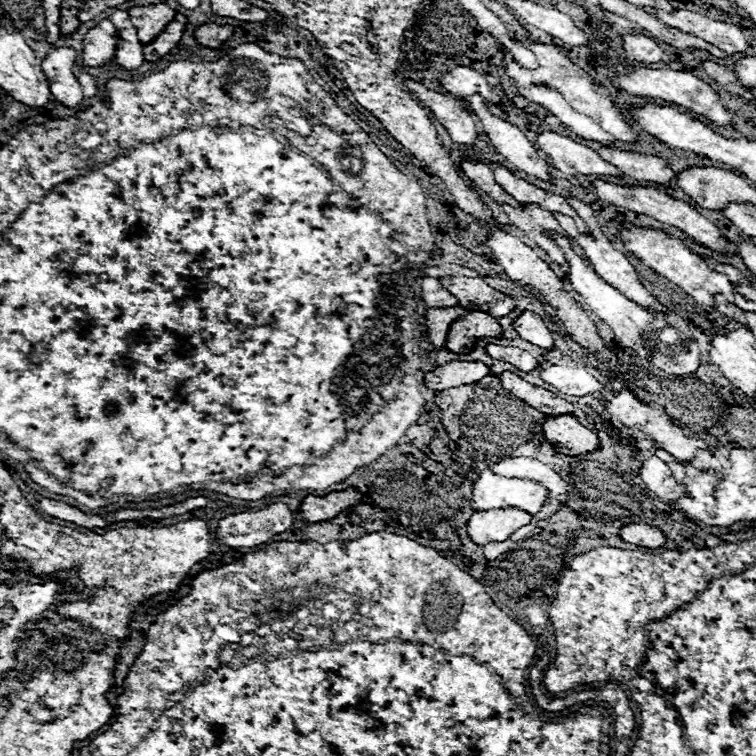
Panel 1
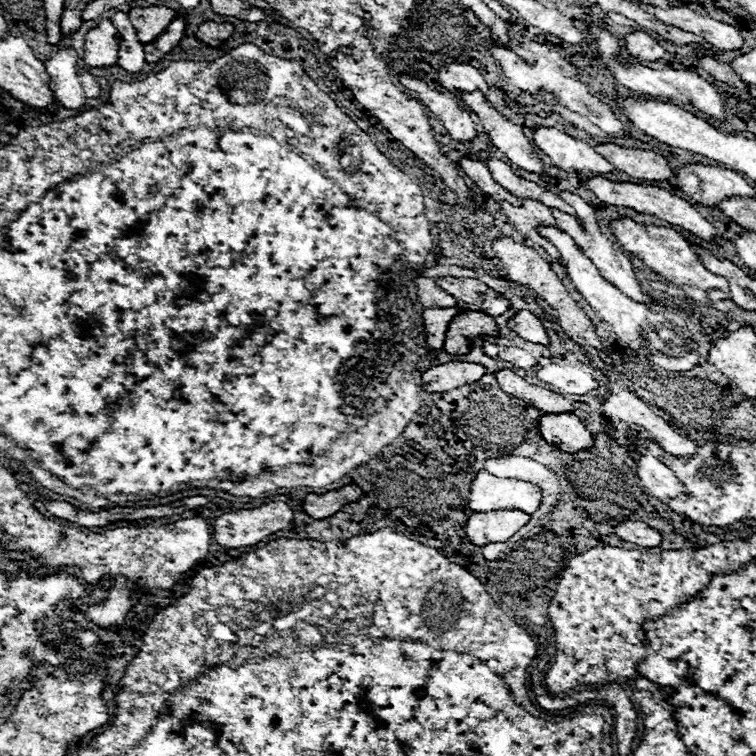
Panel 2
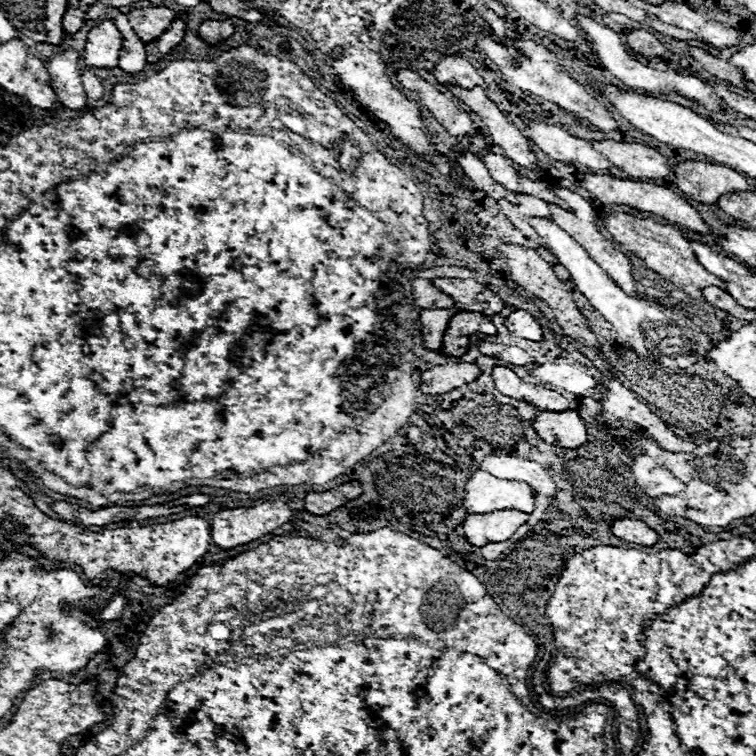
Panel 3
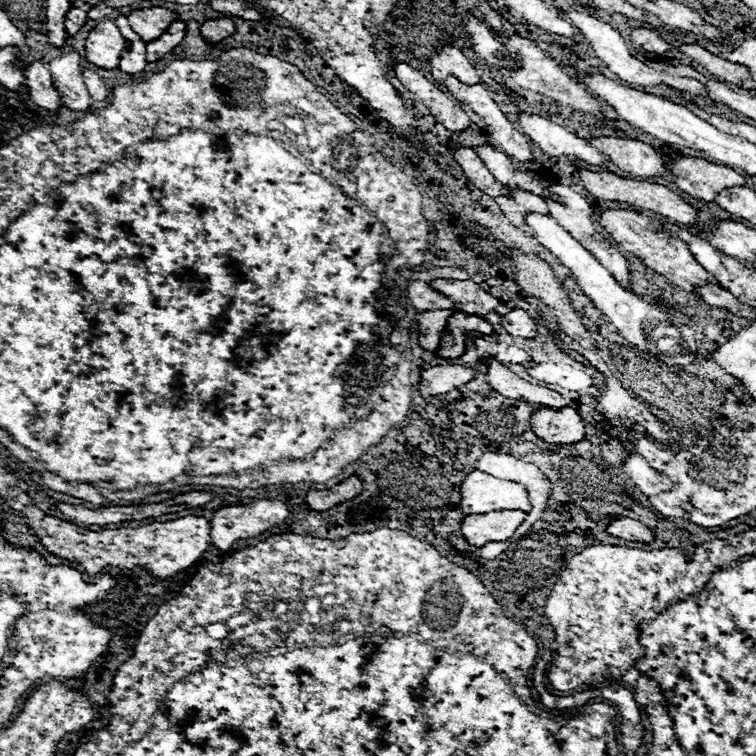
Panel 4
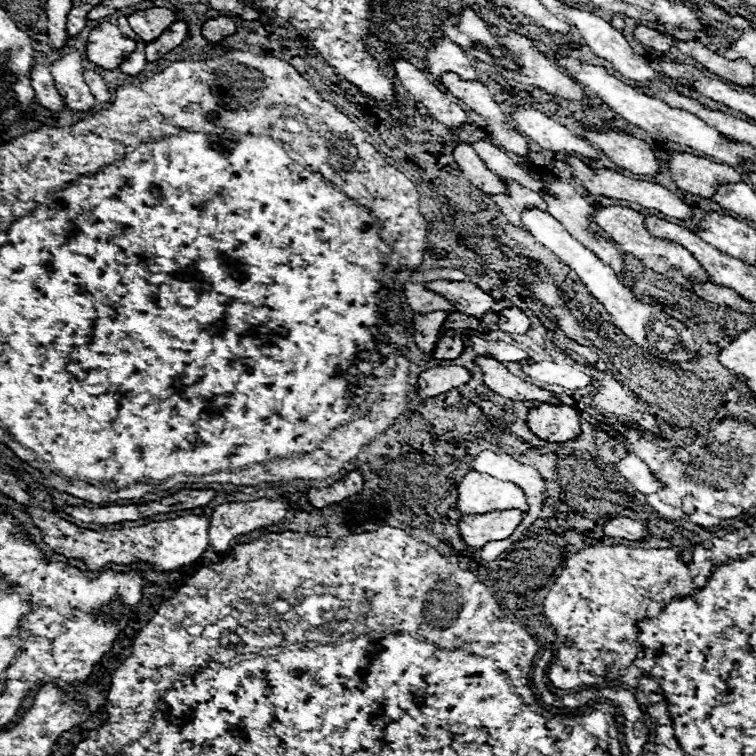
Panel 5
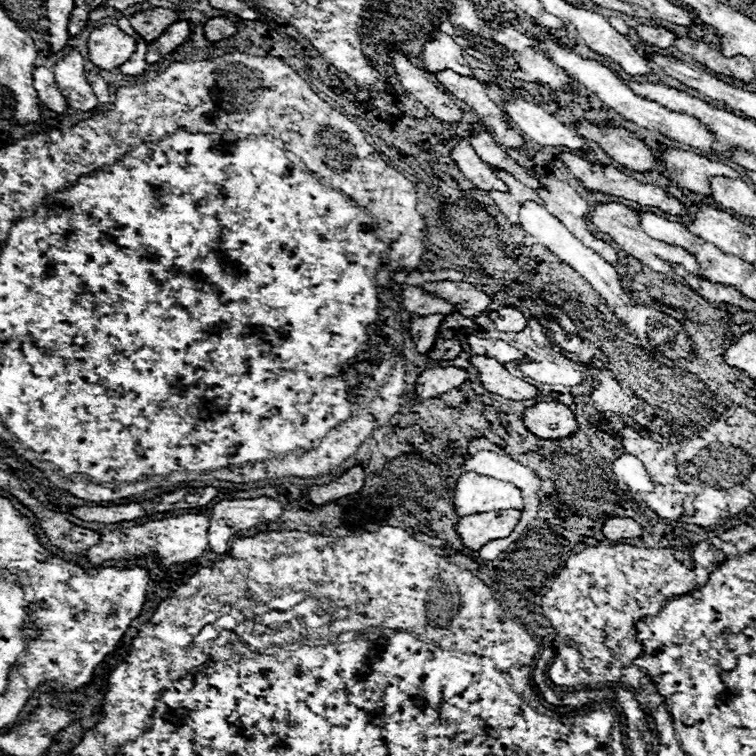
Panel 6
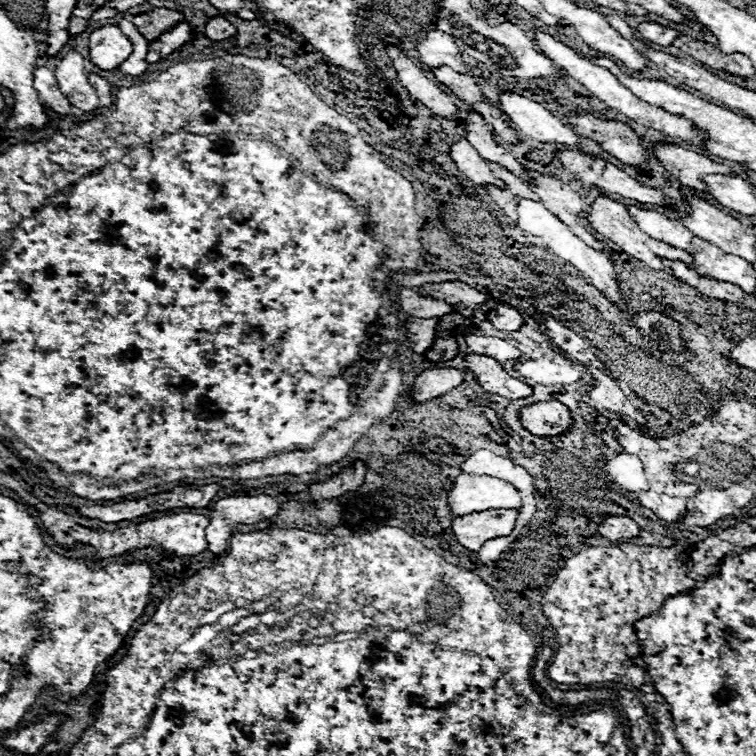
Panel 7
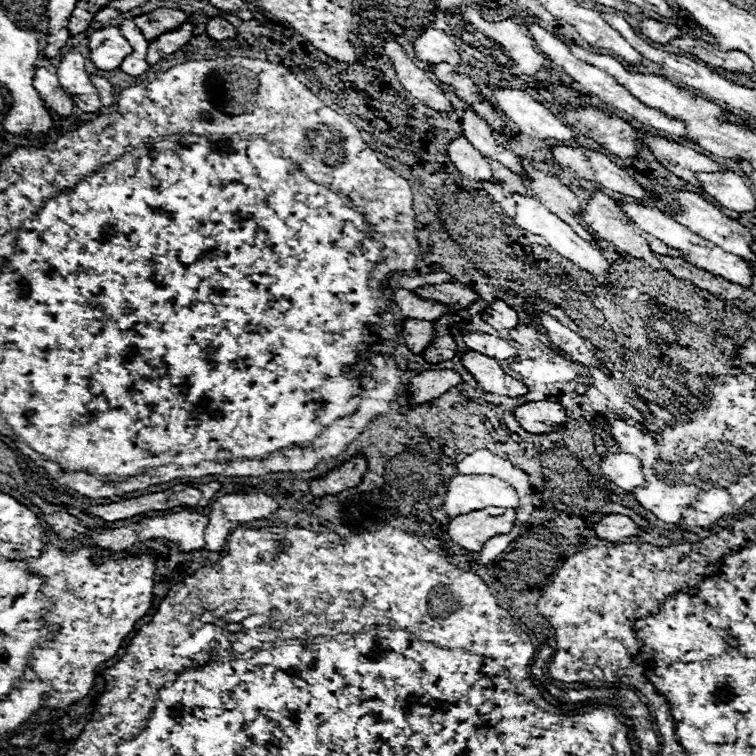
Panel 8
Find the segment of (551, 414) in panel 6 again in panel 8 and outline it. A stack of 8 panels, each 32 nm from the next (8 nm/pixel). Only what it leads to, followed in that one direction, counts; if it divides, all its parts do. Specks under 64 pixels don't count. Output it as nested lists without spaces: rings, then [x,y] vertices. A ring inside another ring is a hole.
[[[542,400],[542,402],[520,404],[520,408],[516,406],[514,418],[524,430],[532,434],[544,434],[544,432],[556,432],[566,420],[566,412],[558,402]]]

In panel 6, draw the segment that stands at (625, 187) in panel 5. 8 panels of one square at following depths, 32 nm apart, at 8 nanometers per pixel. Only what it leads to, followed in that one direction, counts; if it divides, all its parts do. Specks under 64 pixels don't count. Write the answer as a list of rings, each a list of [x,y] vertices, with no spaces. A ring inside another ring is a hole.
[[[562,152],[560,154],[560,160],[566,164],[566,168],[584,184],[584,188],[588,190],[596,190],[596,192],[602,192],[602,194],[614,194],[614,196],[620,196],[620,198],[626,198],[626,200],[634,200],[642,206],[656,206],[668,214],[686,214],[686,208],[676,200],[672,198],[670,194],[666,194],[660,186],[652,186],[652,184],[644,184],[644,182],[638,182],[630,176],[626,176],[624,172],[616,170],[614,166],[602,166],[602,164],[596,164],[596,162],[590,162],[588,158],[576,154],[576,152]]]

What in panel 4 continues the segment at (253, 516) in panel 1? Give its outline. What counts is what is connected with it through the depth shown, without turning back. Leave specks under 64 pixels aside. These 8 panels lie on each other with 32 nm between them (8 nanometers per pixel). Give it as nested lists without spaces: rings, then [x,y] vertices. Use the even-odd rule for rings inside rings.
[[[256,500],[252,504],[222,506],[212,516],[210,540],[218,550],[230,550],[236,540],[258,536],[286,518],[288,508],[278,500]]]

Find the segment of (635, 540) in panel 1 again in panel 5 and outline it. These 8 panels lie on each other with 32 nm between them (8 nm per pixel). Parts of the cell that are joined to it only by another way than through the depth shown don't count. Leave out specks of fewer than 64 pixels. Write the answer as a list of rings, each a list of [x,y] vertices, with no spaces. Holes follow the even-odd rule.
[[[618,516],[618,518],[612,518],[604,524],[604,534],[608,538],[626,538],[626,540],[642,540],[648,532],[646,528],[632,520],[632,518],[624,518],[624,516]]]

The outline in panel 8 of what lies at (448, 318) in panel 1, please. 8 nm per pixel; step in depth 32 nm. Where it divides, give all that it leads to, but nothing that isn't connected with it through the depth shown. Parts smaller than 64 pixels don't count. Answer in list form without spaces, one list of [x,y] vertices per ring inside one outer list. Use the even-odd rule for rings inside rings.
[[[428,320],[402,322],[402,338],[404,338],[406,348],[412,354],[424,352],[424,348],[428,348],[428,344],[432,342],[432,334],[434,334],[434,322],[428,322]]]

